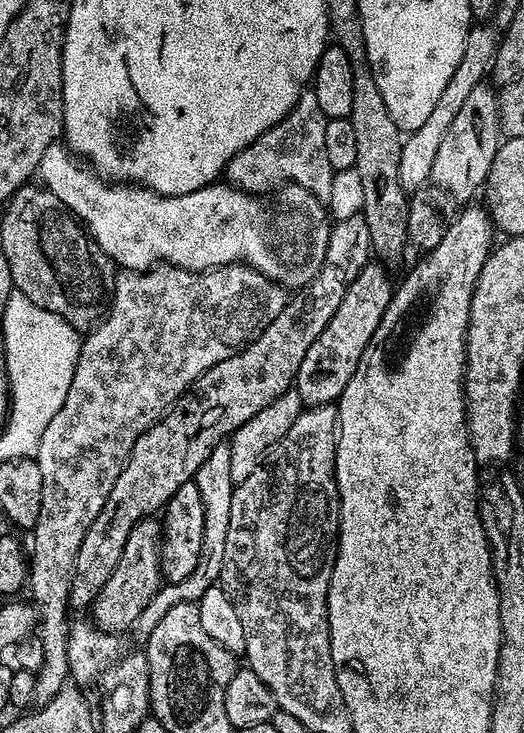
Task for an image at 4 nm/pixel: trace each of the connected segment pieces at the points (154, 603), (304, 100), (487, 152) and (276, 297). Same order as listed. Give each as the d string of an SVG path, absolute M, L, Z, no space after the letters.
M227 443L214 446L214 450L210 450L210 458L206 458L206 462L198 466L194 479L198 494L202 494L202 506L206 510L206 523L202 529L202 558L190 578L182 578L182 582L177 584L165 583L156 591L154 598L150 598L146 610L138 614L134 625L134 632L137 632L140 638L147 638L151 634L154 626L162 622L170 606L199 602L202 594L206 594L206 590L210 590L222 574L222 558L226 554L226 534L230 531L230 502L234 487L230 478L230 447Z
M306 90L294 102L290 114L282 118L270 130L266 130L250 146L243 148L238 155L233 158L226 169L226 180L231 187L240 188L243 192L253 194L268 194L273 190L279 189L286 184L297 184L306 190L310 190L316 196L326 198L330 194L330 182L332 181L332 167L330 158L326 158L326 126L328 125L328 116L322 114L322 105L318 103L318 94Z
M485 82L474 86L474 91L467 96L454 122L450 122L450 130L446 130L446 138L442 138L438 155L434 157L431 183L448 192L454 201L468 200L479 188L481 191L487 185L494 151L492 128L494 132L494 88Z
M157 264L146 272L119 273L116 285L110 288L110 303L106 308L106 315L83 337L78 354L78 362L74 366L74 378L70 382L70 390L66 390L66 402L62 402L62 410L50 418L50 427L58 436L96 436L104 442L138 442L142 433L148 432L150 426L154 426L167 414L169 408L179 400L180 395L194 383L210 366L218 366L218 362L226 362L234 354L238 354L247 344L252 343L257 336L282 314L285 304L290 296L284 285L276 284L270 278L263 276L258 270L254 270L248 264L227 264L221 268L211 268L209 272L191 272L185 268L179 268L173 264Z

